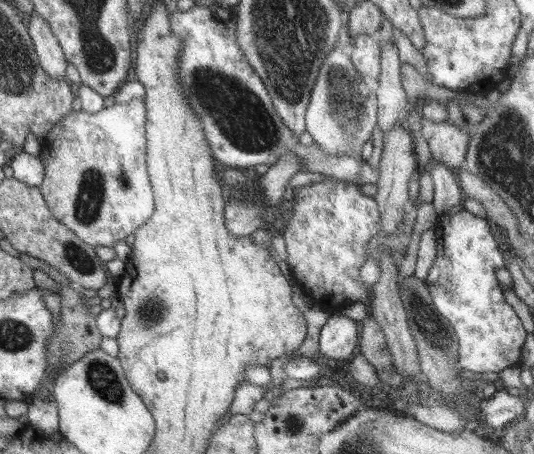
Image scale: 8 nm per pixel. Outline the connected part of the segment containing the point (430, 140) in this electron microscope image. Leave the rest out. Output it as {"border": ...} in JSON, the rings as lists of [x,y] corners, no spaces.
{"border":[[[422,118],[421,125],[421,135],[429,145],[432,160],[453,169],[462,167],[471,131],[465,131],[449,122],[433,123],[425,118]]]}

